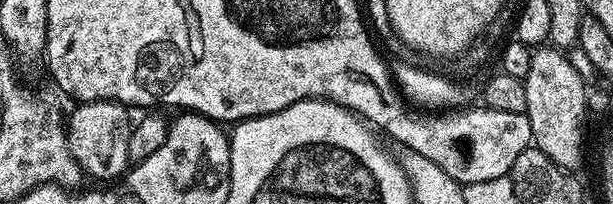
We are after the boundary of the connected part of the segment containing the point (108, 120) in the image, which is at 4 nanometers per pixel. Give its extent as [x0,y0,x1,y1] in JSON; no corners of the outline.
[66,100,133,179]

